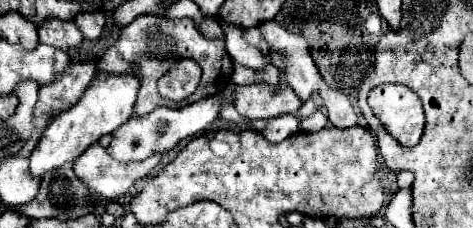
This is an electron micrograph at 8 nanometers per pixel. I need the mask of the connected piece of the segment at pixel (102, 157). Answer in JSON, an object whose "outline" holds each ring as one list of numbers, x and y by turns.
{"outline":[[95,143,95,145,91,145,91,147,73,163,73,171,77,173,79,181,89,189,89,203,95,203,95,201,99,201,99,197,101,197,101,199,115,199,115,197,119,197,119,195,125,195,125,193,129,191,129,187,131,187,137,179,147,177,147,175,153,171,153,167,159,165,159,161,161,161,161,153,153,153,149,159,139,161,139,163,135,163,135,161,131,161,131,163,119,163,117,159,109,157,107,147]]}

